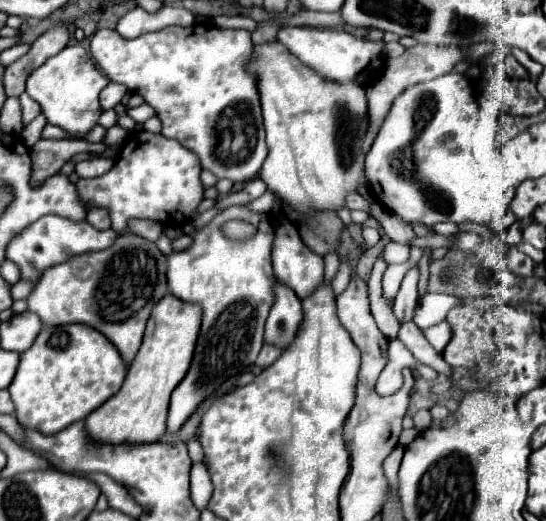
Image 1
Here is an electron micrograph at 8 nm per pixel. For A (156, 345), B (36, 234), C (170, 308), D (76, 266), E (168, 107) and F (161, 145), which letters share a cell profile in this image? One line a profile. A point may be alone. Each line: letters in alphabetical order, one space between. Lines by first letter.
A C
B
D
E
F

